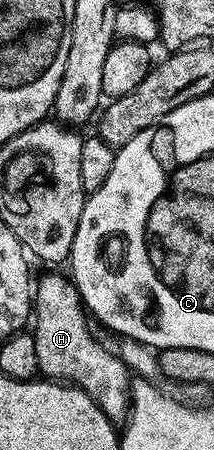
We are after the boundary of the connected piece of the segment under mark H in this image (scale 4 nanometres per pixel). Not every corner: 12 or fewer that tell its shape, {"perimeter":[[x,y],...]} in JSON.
{"perimeter":[[65,273],[32,290],[39,371],[83,390],[115,424],[132,375],[94,339]]}

